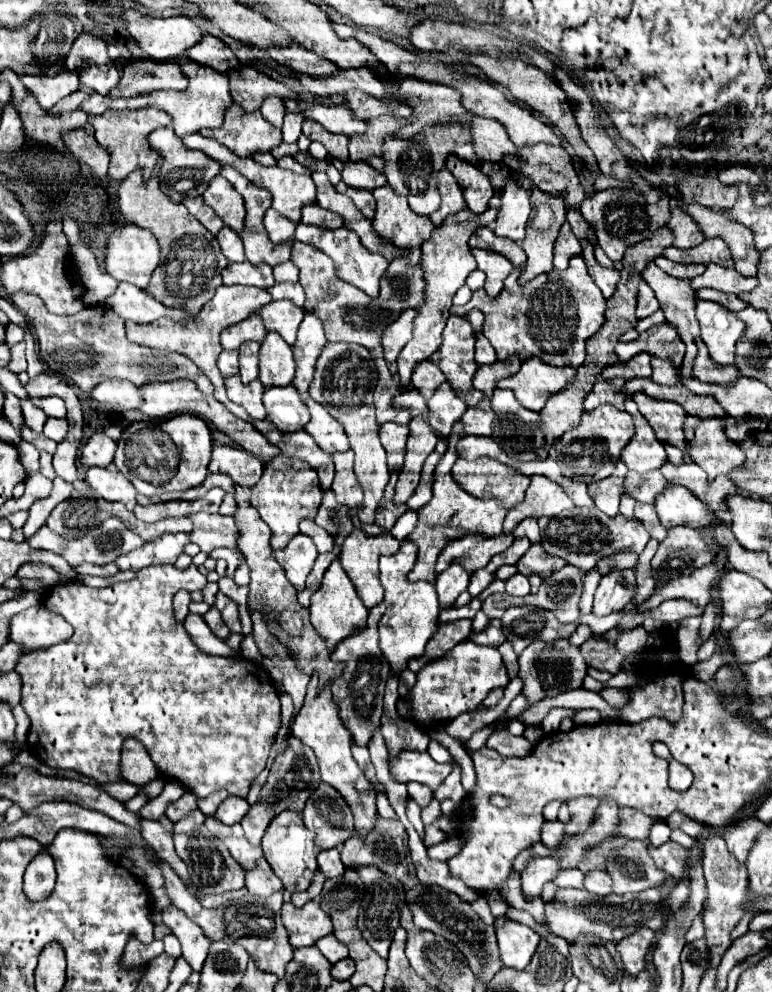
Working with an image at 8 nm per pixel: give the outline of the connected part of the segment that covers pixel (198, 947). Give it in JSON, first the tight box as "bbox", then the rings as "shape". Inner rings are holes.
{"bbox":[161,906,211,972],"shape":[[[169,906],[169,908],[163,908],[161,914],[163,914],[163,922],[179,938],[179,942],[183,946],[183,958],[189,962],[189,966],[195,972],[201,972],[201,968],[205,964],[205,958],[207,958],[207,952],[209,952],[211,940],[179,908]]]}

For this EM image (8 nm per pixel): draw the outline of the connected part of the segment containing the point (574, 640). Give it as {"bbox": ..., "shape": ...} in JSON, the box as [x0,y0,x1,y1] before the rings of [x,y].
{"bbox":[569,626,591,646],"shape":[[[579,626],[571,636],[569,636],[569,644],[573,646],[581,646],[585,640],[591,638],[591,630],[587,626]]]}

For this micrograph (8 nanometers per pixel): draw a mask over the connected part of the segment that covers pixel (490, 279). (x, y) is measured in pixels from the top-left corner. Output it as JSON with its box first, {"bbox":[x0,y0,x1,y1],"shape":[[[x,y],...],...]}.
{"bbox":[471,248,513,296],"shape":[[[473,248],[471,254],[477,260],[477,268],[483,270],[487,274],[487,282],[485,282],[485,292],[489,296],[499,296],[501,288],[503,288],[503,280],[509,276],[509,272],[513,270],[513,264],[509,264],[505,260],[505,256],[489,252],[489,250],[481,250],[481,248]]]}

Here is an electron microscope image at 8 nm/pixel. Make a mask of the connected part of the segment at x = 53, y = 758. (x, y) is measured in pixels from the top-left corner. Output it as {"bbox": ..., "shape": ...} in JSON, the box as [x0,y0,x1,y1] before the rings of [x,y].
{"bbox":[17,566,281,798],"shape":[[[149,566],[143,568],[141,572],[137,572],[137,576],[129,582],[119,582],[107,588],[89,588],[85,584],[73,582],[73,584],[59,584],[53,586],[51,594],[45,600],[45,608],[61,614],[73,628],[75,634],[63,642],[57,644],[53,648],[41,648],[41,650],[33,650],[21,656],[19,664],[17,664],[17,672],[21,674],[23,680],[23,698],[21,704],[27,712],[27,716],[31,718],[31,728],[27,734],[27,746],[31,752],[35,752],[39,758],[43,758],[43,762],[51,768],[63,768],[63,770],[77,770],[89,778],[93,778],[99,784],[105,782],[121,782],[119,778],[119,758],[121,758],[121,746],[125,742],[125,738],[137,738],[149,752],[151,760],[155,762],[157,770],[161,774],[167,774],[167,778],[177,778],[185,790],[193,792],[195,796],[209,796],[217,790],[227,790],[233,796],[241,796],[247,798],[249,786],[255,780],[255,776],[259,772],[263,772],[265,762],[269,758],[269,750],[271,750],[271,738],[275,736],[275,732],[281,726],[281,704],[279,704],[279,696],[269,680],[269,674],[253,662],[245,662],[241,660],[229,660],[223,656],[211,656],[201,652],[189,638],[187,630],[183,628],[183,624],[177,624],[177,620],[173,618],[173,606],[171,600],[175,593],[179,590],[187,590],[193,592],[202,590],[207,584],[207,578],[201,574],[197,566],[189,566],[187,570],[177,570],[175,566]]]}

